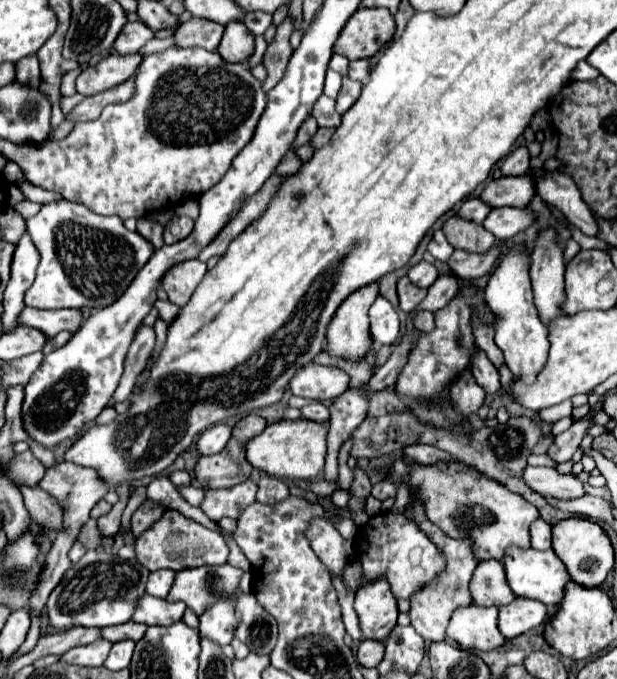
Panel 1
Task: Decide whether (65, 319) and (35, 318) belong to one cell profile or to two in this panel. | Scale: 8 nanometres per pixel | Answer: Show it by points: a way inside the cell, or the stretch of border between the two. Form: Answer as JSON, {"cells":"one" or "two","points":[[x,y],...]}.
{"cells":"one","points":[[51,321]]}

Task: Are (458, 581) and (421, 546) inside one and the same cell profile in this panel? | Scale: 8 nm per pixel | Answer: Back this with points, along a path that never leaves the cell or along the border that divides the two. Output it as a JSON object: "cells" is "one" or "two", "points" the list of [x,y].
{"cells":"two","points":[[413,520],[439,547],[439,550],[446,554],[447,559],[447,567],[443,575],[438,580],[431,582],[426,589]]}

